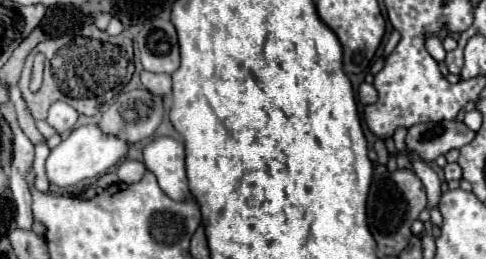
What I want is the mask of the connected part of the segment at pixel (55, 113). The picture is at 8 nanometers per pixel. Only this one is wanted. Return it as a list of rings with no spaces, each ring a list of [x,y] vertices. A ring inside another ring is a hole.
[[[55,102],[55,104],[51,106],[51,110],[49,110],[47,122],[49,122],[59,134],[67,134],[67,132],[75,126],[77,118],[79,118],[79,114],[77,114],[77,110],[75,110],[73,106],[69,106],[67,102]]]

